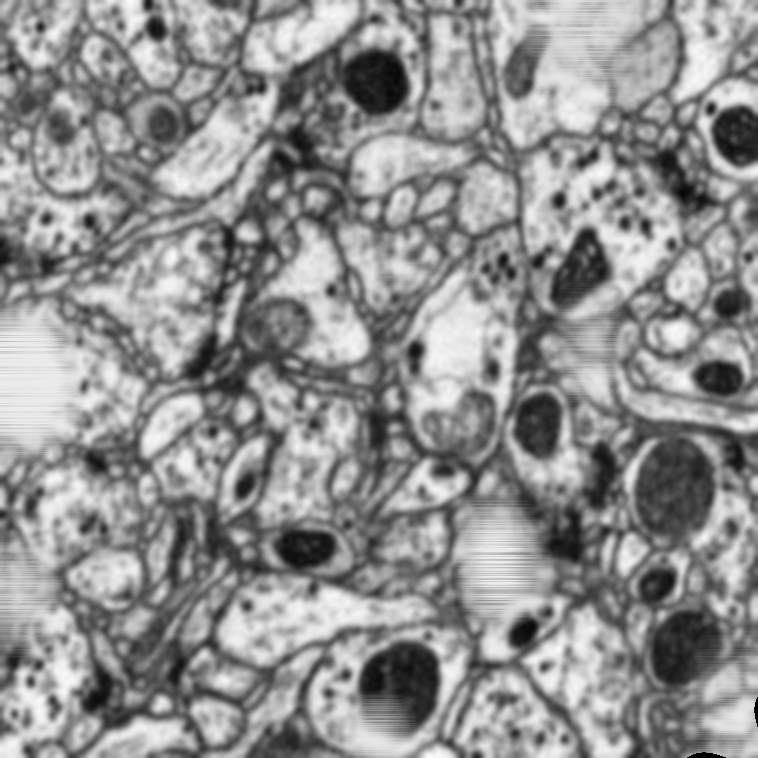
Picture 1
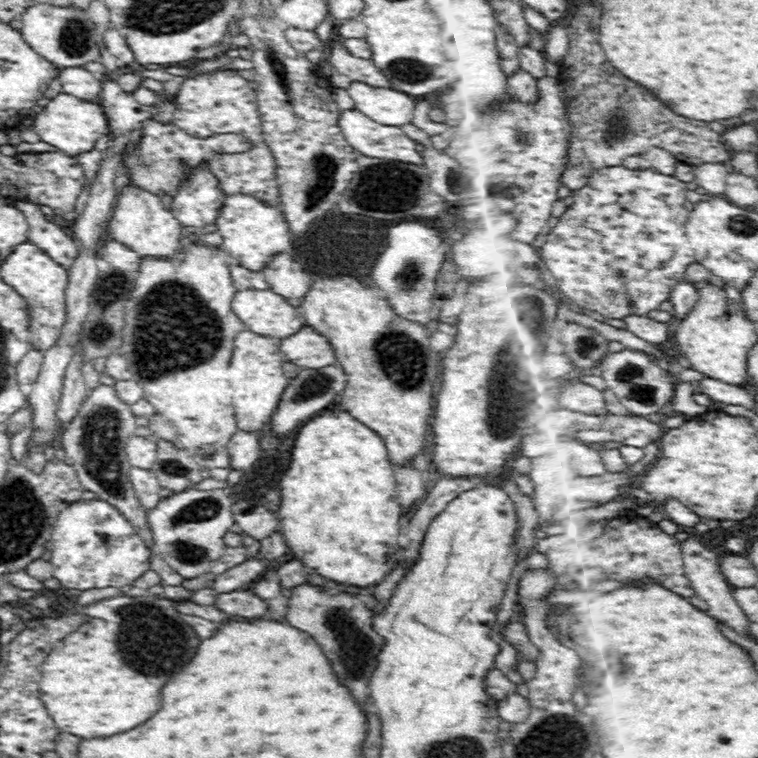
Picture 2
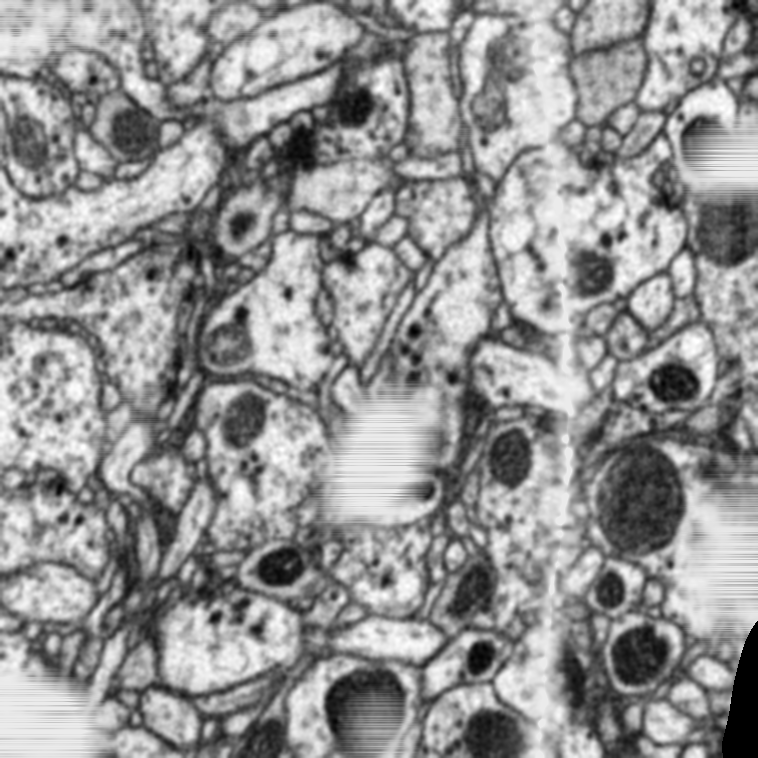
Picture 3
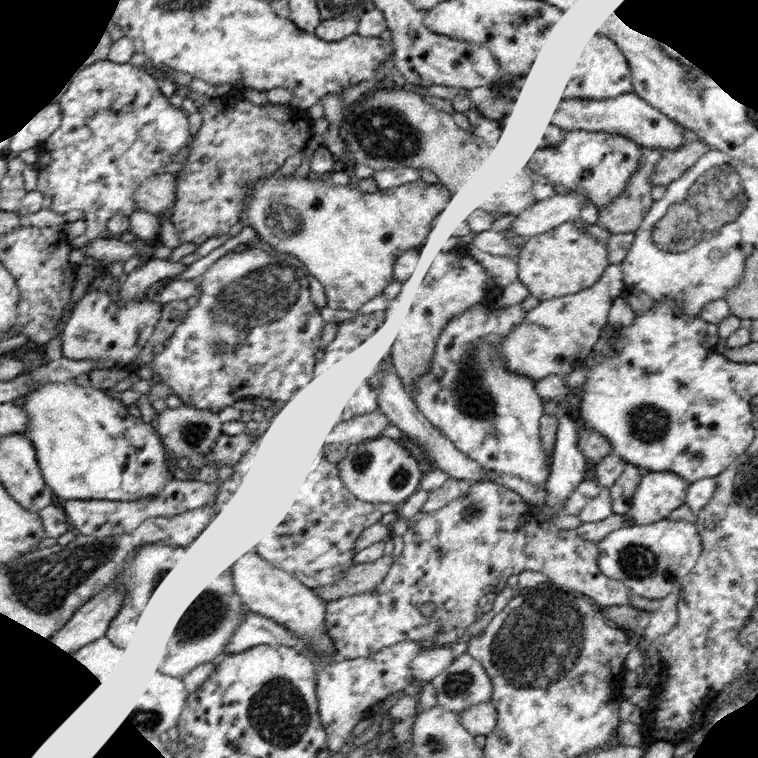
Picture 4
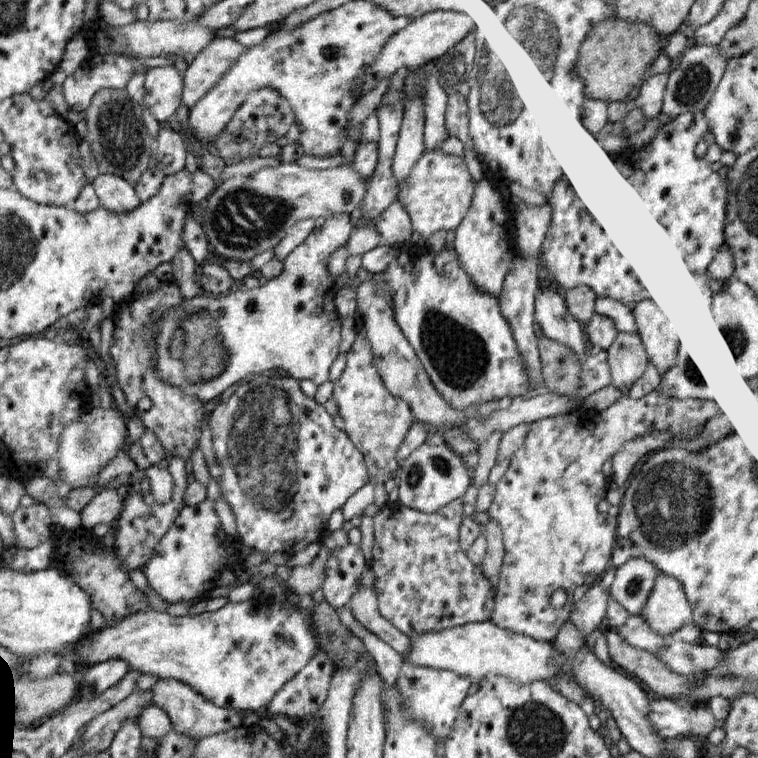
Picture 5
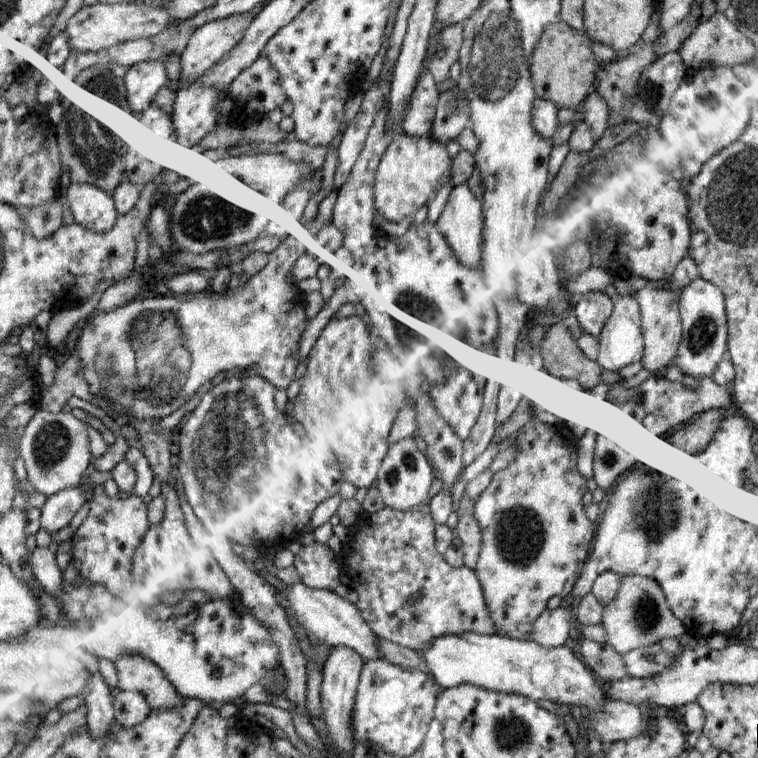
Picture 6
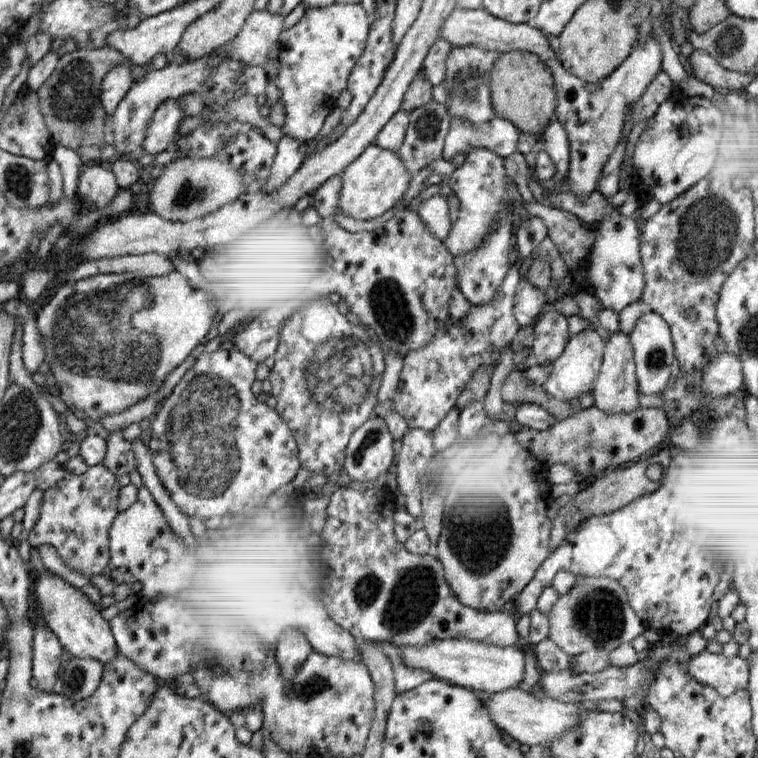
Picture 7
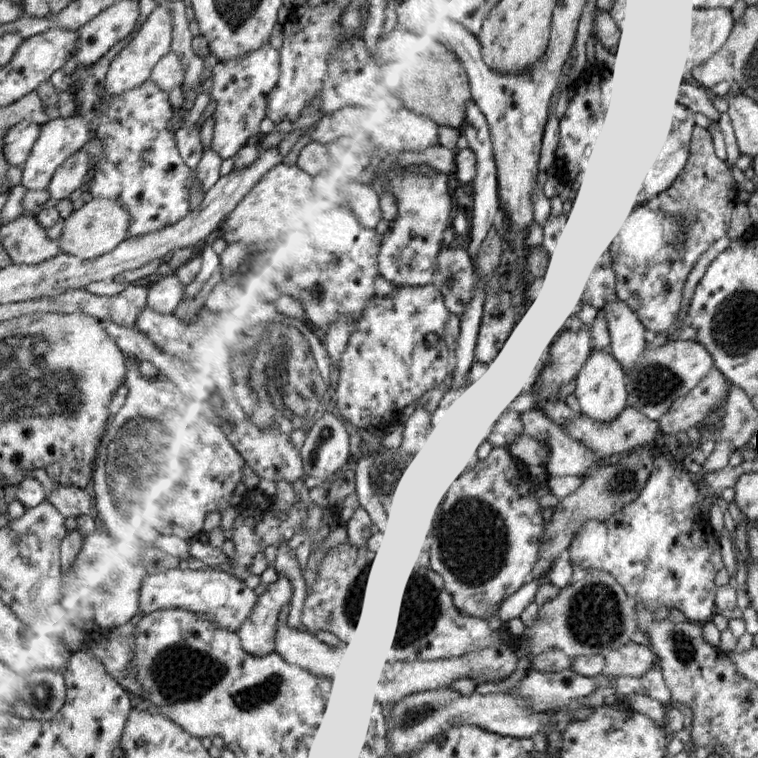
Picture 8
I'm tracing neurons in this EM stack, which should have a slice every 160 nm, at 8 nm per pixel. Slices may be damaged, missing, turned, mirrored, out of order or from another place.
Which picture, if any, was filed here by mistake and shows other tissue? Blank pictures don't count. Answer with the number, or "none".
2

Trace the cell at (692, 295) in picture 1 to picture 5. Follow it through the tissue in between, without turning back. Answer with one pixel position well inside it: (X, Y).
(660, 325)

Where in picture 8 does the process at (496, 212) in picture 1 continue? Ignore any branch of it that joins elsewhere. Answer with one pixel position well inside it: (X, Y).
(279, 197)

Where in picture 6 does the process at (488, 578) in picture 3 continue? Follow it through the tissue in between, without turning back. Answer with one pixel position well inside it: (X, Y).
(469, 532)

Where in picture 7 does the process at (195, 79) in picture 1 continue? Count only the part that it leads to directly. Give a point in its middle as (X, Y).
(217, 28)

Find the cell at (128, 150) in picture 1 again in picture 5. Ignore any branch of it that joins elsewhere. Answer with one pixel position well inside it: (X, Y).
(115, 194)

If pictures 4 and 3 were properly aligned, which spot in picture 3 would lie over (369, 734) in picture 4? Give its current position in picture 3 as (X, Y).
(565, 681)

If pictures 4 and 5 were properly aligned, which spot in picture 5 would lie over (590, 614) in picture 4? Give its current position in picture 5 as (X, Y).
(701, 444)

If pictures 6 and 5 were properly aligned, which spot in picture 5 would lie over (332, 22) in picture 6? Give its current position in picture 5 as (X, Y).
(332, 45)

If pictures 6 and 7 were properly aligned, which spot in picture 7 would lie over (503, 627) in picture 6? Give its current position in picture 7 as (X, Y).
(467, 619)

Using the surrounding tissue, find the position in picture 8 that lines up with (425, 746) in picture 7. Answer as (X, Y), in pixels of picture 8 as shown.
(438, 754)

